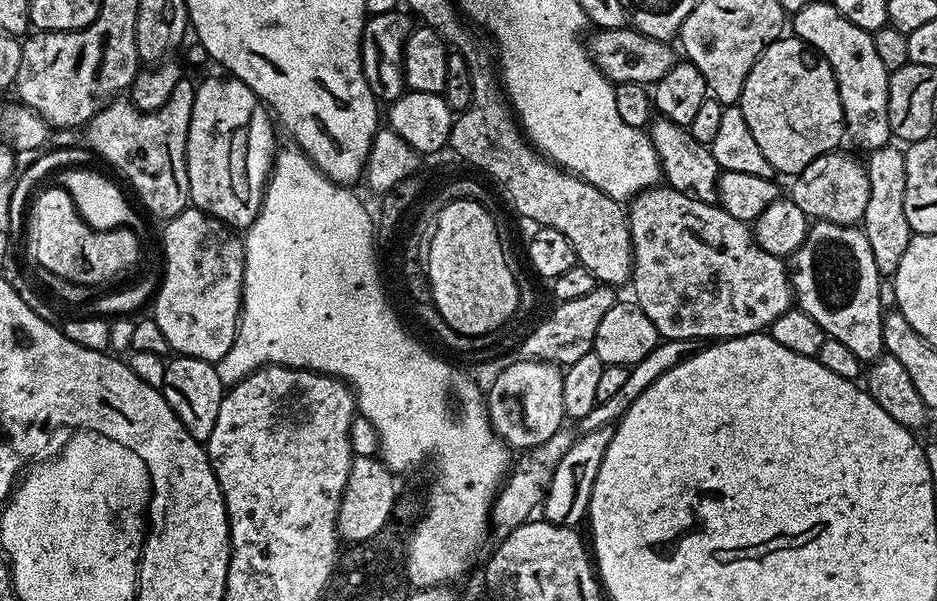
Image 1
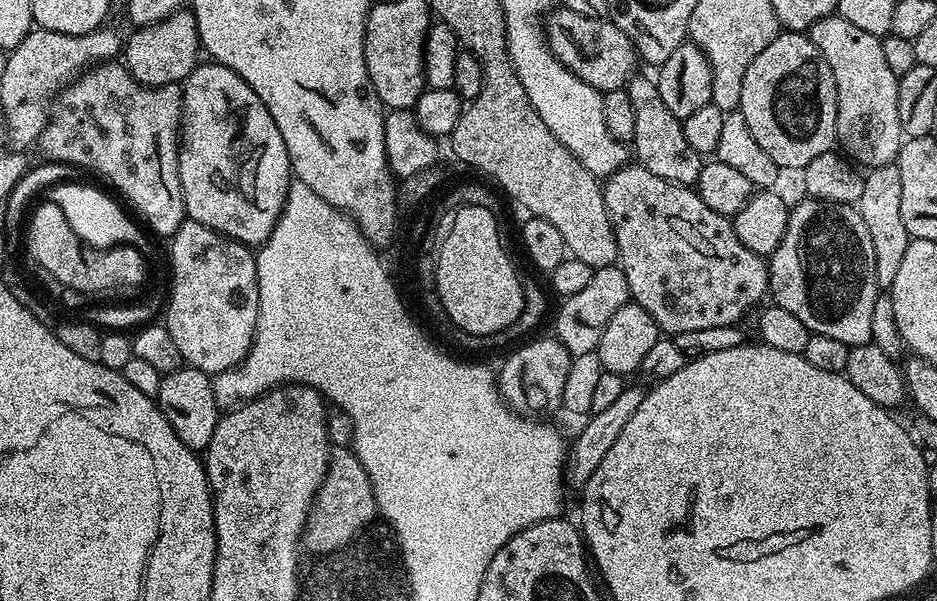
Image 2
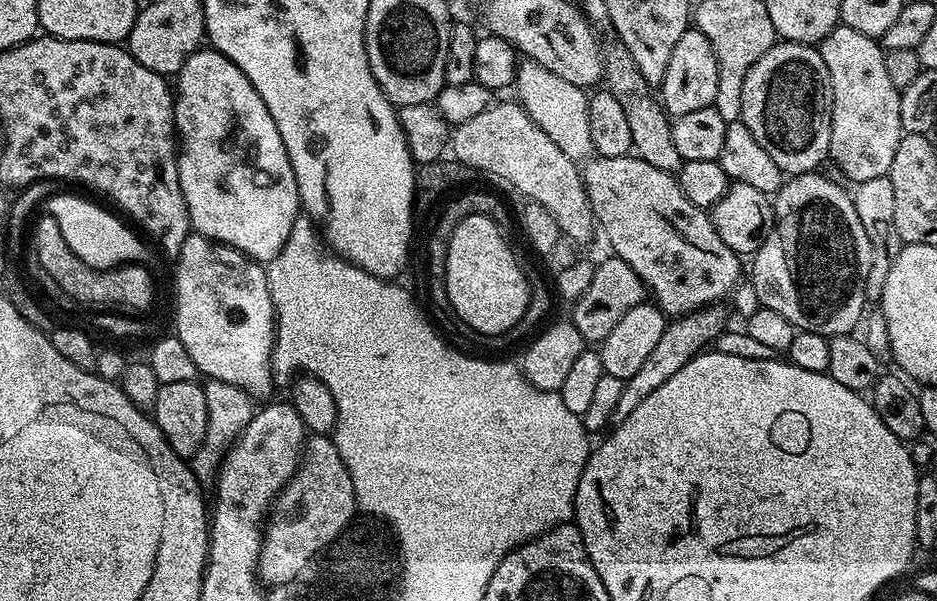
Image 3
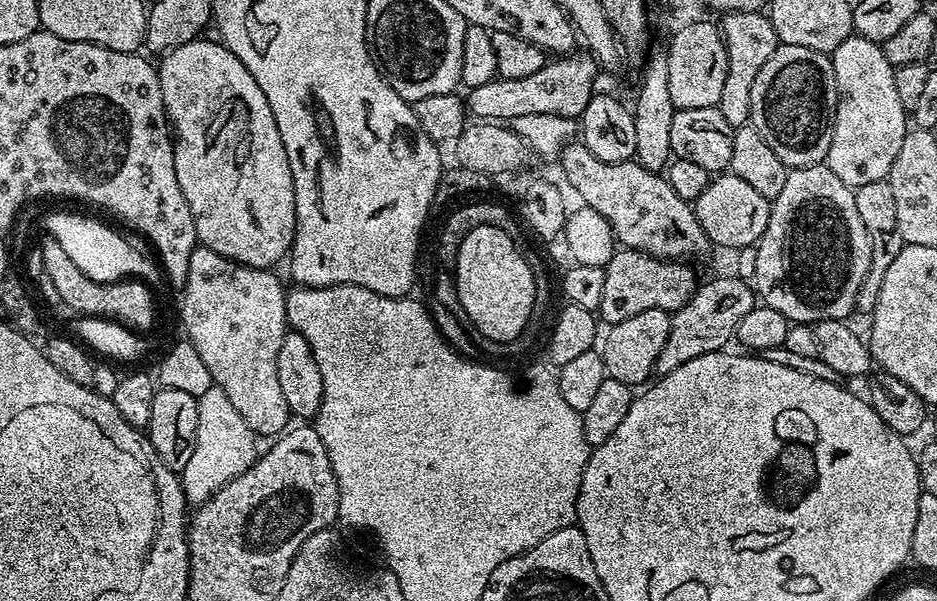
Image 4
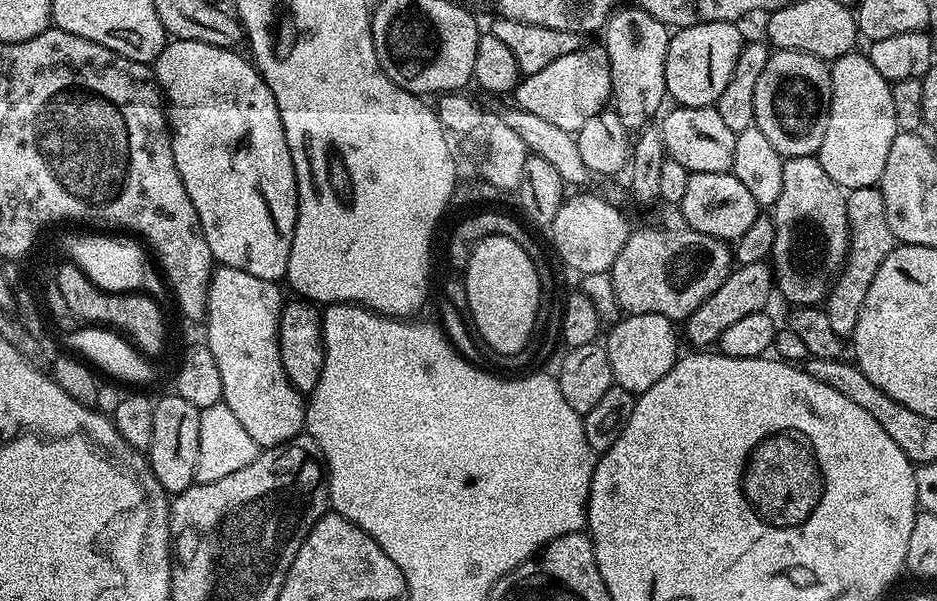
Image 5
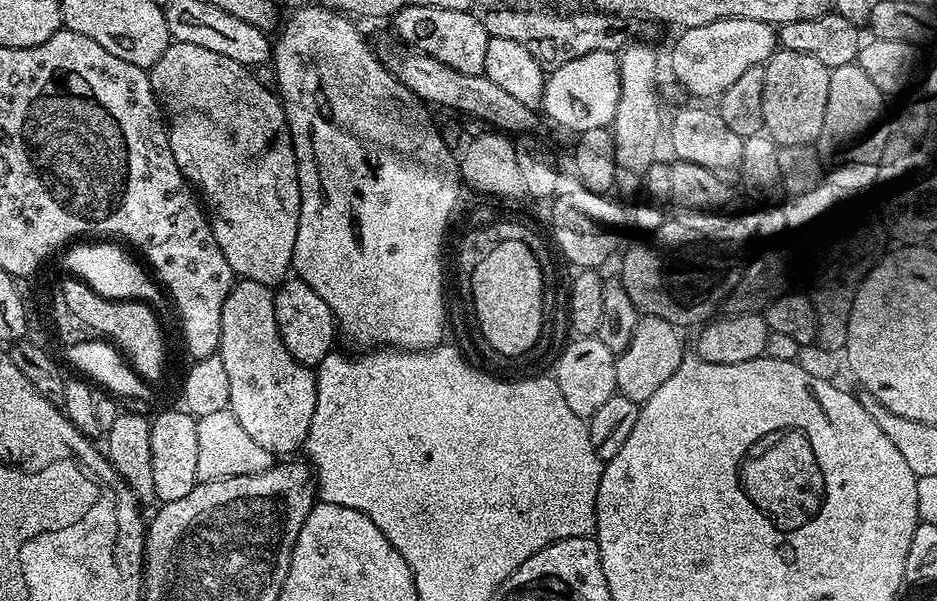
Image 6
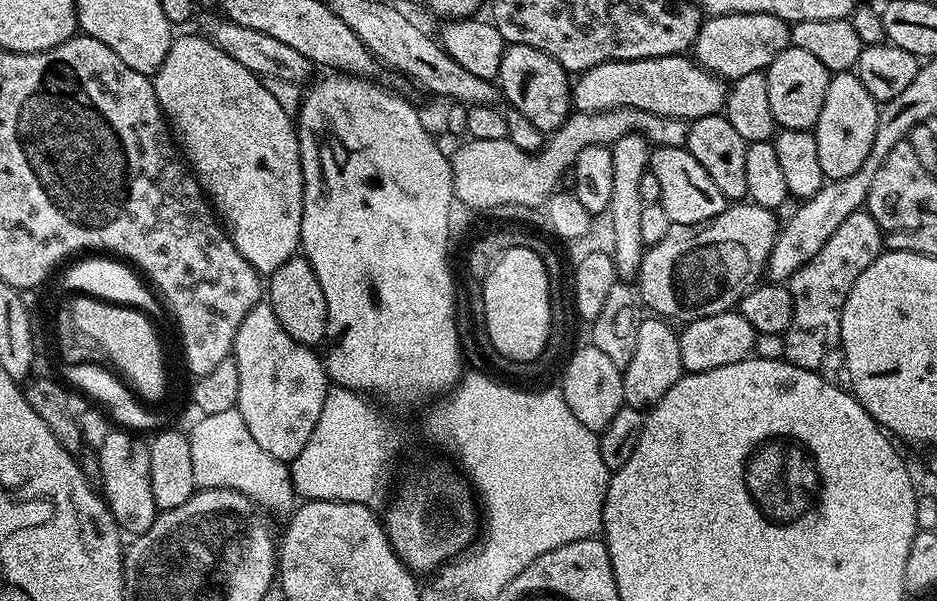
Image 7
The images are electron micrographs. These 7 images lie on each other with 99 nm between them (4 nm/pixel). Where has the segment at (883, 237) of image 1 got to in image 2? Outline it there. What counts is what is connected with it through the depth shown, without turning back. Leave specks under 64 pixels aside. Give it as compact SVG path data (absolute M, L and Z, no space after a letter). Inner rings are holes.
M890 163L867 169L863 179L858 211L862 222L866 222L870 242L874 242L874 278L877 289L888 290L902 266L902 257L906 255L910 239L906 222L902 222L902 174L898 174L895 163Z

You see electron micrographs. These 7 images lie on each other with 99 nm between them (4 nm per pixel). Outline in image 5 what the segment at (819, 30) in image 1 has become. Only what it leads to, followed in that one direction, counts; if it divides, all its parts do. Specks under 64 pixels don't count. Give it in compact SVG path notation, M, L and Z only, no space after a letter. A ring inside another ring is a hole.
M853 50L831 61L832 105L826 122L826 138L818 159L822 170L840 188L875 188L886 170L886 158L898 131L894 116L892 84L874 70L874 62L860 50Z

